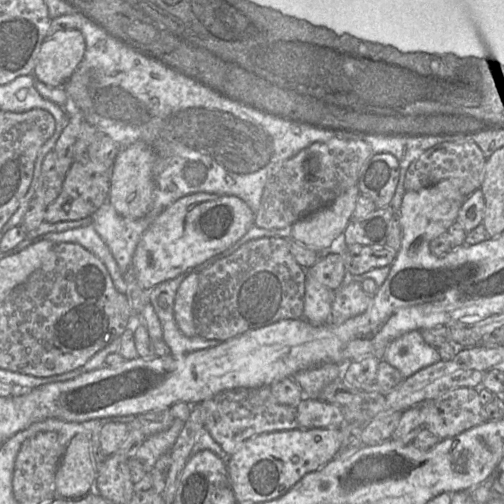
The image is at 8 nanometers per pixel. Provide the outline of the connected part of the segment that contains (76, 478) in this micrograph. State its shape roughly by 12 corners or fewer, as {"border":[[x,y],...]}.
{"border":[[89,436],[66,446],[55,477],[57,497],[77,499],[94,490]]}

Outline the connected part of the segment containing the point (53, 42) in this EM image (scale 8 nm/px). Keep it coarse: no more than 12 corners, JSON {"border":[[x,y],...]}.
{"border":[[77,30],[46,36],[32,76],[62,87],[82,60]]}

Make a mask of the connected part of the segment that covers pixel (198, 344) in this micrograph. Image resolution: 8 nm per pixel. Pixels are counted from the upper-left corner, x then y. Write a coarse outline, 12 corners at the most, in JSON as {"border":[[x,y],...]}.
{"border":[[150,304],[162,328],[163,340],[172,358],[215,347],[221,343],[186,337],[179,330],[173,305],[163,309]]}

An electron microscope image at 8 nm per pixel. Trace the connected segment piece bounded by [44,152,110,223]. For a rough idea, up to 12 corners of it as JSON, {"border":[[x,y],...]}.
{"border":[[77,159],[47,223],[90,217],[109,200],[108,169]]}

